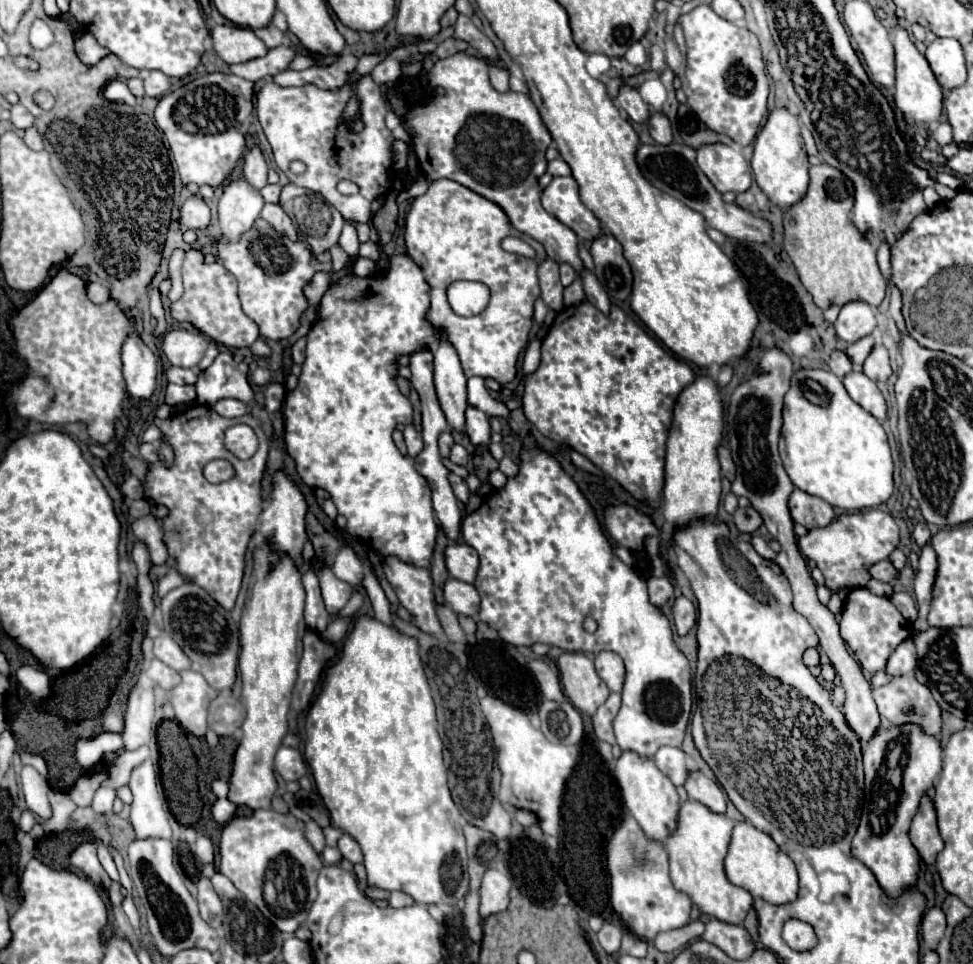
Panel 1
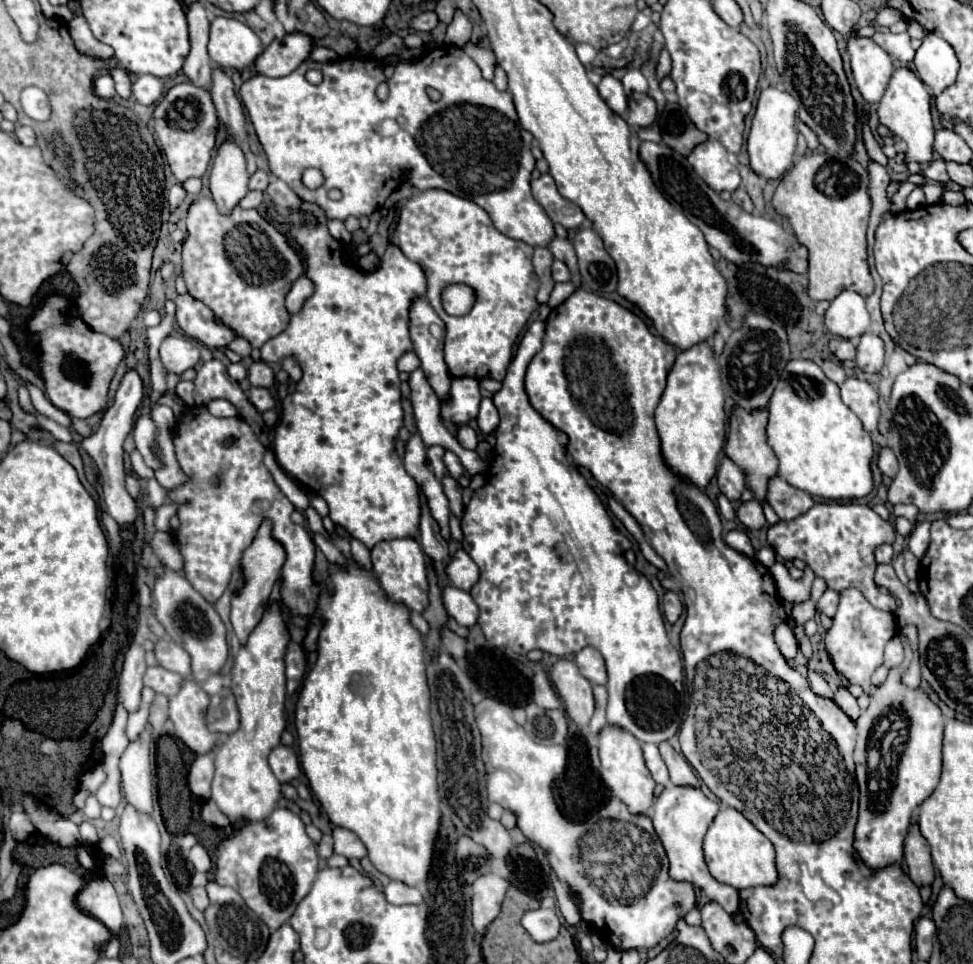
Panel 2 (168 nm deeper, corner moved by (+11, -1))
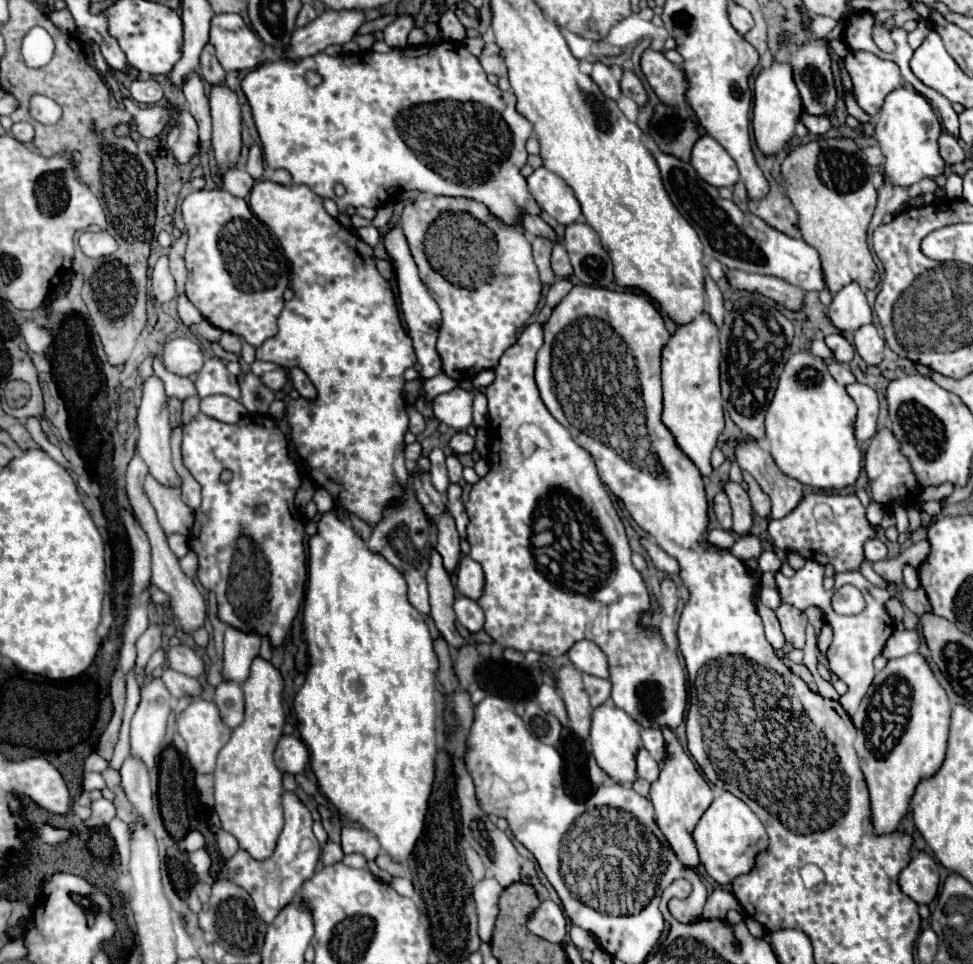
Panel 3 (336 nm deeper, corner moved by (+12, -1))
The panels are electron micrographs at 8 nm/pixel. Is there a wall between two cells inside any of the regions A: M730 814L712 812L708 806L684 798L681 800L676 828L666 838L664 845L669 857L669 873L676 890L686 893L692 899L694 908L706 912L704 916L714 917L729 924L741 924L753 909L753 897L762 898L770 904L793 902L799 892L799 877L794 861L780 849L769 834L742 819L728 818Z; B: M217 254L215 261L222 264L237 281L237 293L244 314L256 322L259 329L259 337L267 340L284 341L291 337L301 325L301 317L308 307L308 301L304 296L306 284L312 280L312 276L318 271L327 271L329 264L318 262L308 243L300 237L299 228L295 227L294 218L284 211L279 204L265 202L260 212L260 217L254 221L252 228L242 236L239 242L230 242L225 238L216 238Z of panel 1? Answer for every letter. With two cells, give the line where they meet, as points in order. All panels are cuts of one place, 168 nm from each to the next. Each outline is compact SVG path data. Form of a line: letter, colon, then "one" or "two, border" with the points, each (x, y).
A: two, border (736, 819), (723, 857), (723, 870), (732, 883), (743, 887), (752, 897)
B: two, border (260, 217), (285, 236), (292, 239), (299, 236)

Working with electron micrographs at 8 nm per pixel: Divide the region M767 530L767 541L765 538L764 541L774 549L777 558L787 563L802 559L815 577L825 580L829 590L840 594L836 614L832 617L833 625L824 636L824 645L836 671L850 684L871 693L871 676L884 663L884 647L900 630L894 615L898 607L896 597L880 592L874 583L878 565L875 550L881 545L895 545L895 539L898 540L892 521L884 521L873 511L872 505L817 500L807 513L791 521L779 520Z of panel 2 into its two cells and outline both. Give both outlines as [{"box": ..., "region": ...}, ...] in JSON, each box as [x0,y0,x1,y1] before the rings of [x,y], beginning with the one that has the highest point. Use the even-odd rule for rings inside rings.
[{"box":[764,500,898,613],"region":[[[817,500],[807,513],[791,521],[779,520],[777,524],[767,527],[767,530],[767,541],[765,538],[764,541],[774,549],[781,561],[790,563],[793,559],[802,559],[806,567],[815,573],[815,577],[825,580],[829,590],[841,594],[841,591],[855,588],[877,609],[891,613],[896,611],[896,597],[880,592],[874,583],[874,574],[878,565],[875,550],[881,545],[895,545],[898,536],[892,521],[884,521],[873,511],[872,505]]]},{"box":[824,588,900,693],"region":[[[855,588],[841,591],[838,608],[832,624],[824,636],[824,645],[836,671],[848,679],[850,684],[861,686],[871,693],[871,676],[884,663],[886,643],[898,636],[900,627],[894,613],[885,612],[871,605],[870,601]]]}]

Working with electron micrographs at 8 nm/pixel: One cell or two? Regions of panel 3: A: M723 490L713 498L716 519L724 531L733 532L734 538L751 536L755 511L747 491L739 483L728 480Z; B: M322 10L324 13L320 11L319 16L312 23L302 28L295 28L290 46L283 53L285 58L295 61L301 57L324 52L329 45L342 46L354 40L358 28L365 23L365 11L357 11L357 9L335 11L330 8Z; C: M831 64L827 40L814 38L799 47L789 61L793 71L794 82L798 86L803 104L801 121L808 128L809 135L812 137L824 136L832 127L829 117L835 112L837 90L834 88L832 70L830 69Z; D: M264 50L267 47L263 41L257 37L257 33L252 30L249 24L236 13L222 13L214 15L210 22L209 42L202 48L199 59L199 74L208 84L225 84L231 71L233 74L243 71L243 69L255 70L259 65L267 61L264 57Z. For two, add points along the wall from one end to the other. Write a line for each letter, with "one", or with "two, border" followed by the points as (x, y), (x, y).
A: two, border (723, 490), (732, 511), (732, 531)
B: one
C: two, border (803, 112), (809, 112), (814, 115), (827, 114), (829, 116)
D: two, border (209, 42), (214, 48), (217, 61), (229, 73)

